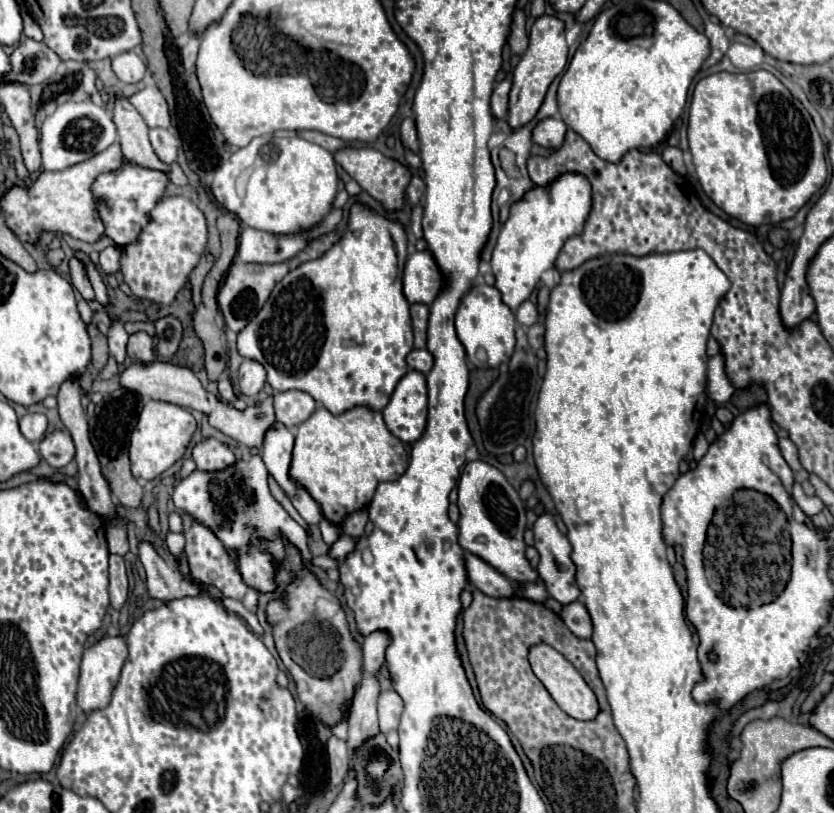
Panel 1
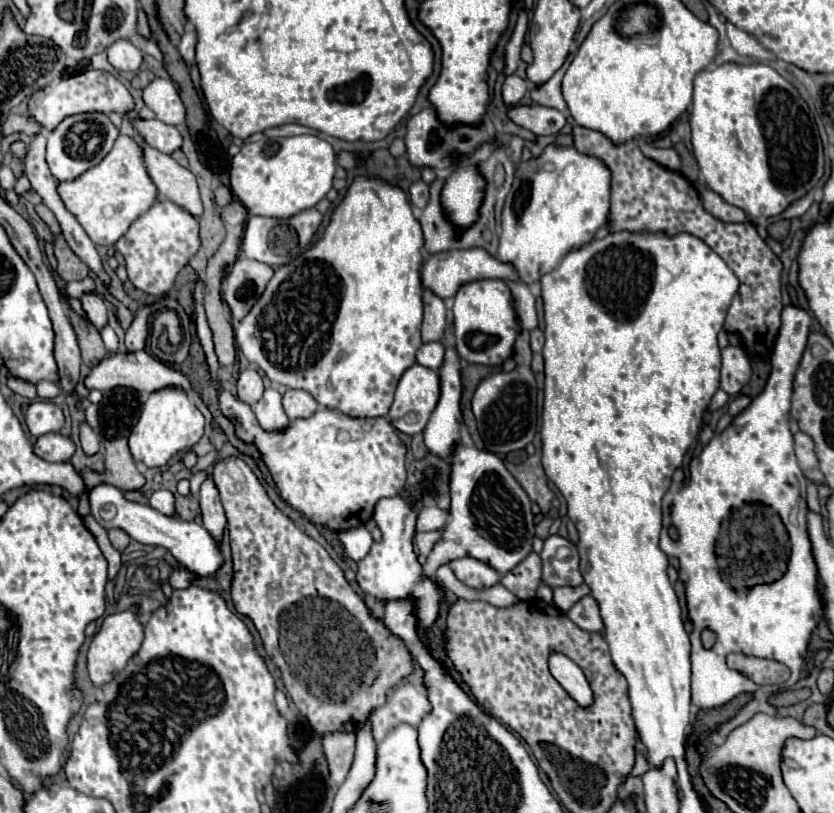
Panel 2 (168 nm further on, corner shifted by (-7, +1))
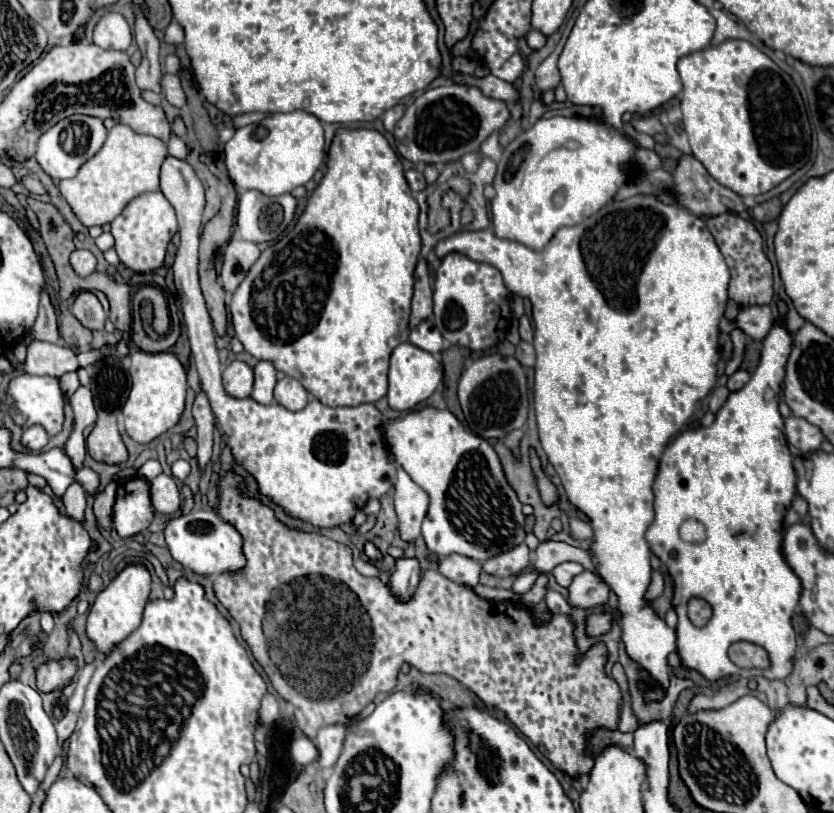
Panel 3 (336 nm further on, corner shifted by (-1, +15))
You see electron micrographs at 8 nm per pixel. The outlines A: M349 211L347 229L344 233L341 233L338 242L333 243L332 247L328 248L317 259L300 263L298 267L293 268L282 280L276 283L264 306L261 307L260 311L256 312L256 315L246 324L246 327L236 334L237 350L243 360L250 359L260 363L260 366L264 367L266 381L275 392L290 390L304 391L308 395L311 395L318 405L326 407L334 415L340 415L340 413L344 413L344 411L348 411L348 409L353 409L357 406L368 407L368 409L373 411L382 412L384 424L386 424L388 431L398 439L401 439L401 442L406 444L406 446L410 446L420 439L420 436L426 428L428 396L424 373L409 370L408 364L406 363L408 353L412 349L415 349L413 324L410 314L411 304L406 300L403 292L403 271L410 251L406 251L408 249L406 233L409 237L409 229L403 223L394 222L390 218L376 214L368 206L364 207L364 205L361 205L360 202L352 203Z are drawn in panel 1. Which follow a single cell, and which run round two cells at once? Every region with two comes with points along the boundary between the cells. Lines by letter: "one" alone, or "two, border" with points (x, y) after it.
A: two, border (408, 369), (397, 381), (389, 396), (389, 401), (382, 411)

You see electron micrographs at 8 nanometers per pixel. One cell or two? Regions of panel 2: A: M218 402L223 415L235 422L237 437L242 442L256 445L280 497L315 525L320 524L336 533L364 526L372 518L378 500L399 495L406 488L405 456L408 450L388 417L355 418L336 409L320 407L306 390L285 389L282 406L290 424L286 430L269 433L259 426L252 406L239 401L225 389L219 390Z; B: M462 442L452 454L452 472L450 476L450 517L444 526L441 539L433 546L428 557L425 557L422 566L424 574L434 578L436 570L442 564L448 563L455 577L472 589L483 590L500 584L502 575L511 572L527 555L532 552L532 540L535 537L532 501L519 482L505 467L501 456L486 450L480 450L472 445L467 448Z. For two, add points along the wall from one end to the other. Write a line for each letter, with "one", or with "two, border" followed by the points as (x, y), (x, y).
A: two, border (319, 406), (311, 415), (290, 421)
B: two, border (448, 563), (459, 557), (470, 556), (487, 563), (501, 575)

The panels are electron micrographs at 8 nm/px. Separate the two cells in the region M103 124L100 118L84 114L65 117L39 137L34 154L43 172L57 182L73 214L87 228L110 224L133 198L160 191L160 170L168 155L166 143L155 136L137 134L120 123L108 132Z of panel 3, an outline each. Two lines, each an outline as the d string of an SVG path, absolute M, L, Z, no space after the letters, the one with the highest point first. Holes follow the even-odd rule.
M75 114L65 117L64 120L49 128L39 137L36 143L36 154L34 154L43 172L55 182L73 178L79 173L81 166L102 148L108 133L103 124L100 118Z
M115 123L99 152L87 160L73 178L58 181L58 190L83 226L101 227L119 216L133 198L160 191L160 170L167 155L163 140L137 134L129 126Z

